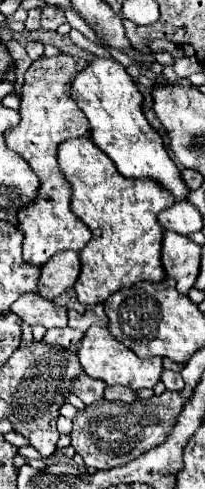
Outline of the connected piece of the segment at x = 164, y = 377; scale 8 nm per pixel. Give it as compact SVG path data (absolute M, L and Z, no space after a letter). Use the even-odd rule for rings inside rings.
M163 369L163 373L161 373L161 381L165 383L165 387L169 389L169 391L181 391L183 389L183 379L181 379L181 373L177 373L177 371L171 371L171 369Z

